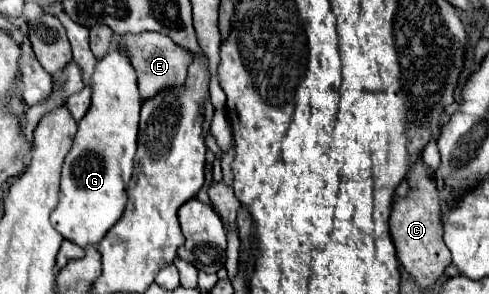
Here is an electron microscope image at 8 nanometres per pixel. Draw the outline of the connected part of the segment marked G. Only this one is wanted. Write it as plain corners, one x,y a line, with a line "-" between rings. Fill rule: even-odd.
113,45
109,53
97,61
89,87
91,107
79,121
77,135
65,157
59,205
51,213
53,227
79,247
97,245
123,217
127,205
127,185
133,177
133,159
137,151
141,95
131,57
123,45

